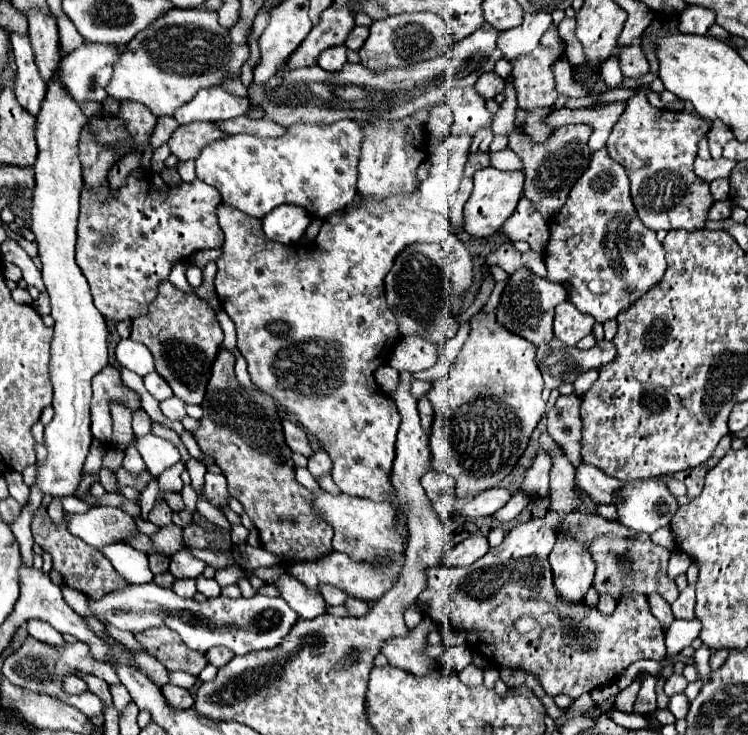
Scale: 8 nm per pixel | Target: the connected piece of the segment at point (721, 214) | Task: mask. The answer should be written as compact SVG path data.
M730 200L714 202L712 208L708 210L708 220L724 220L724 218L730 218L730 208L732 208L732 202Z

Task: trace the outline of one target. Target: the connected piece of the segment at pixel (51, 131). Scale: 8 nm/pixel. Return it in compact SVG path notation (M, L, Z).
M54 80L48 84L48 92L42 104L40 114L36 116L36 140L38 140L38 160L34 164L36 168L36 188L32 198L32 222L30 230L36 236L38 242L38 256L42 260L42 276L44 284L50 296L52 304L52 318L54 318L54 338L52 338L52 366L50 366L50 378L54 386L54 410L56 416L44 430L44 446L48 450L48 456L44 462L36 464L36 482L34 486L40 488L42 494L50 496L68 496L74 494L80 480L82 480L82 468L92 444L92 432L90 432L90 400L92 400L92 376L98 374L102 368L110 366L108 360L108 346L106 346L106 322L104 316L98 312L98 308L92 304L92 292L88 288L88 282L84 274L80 272L76 260L74 260L74 246L76 246L76 224L78 224L78 212L80 212L80 194L82 194L82 174L80 174L80 160L78 160L78 136L80 130L88 122L88 118L82 114L78 104L60 88L60 84Z

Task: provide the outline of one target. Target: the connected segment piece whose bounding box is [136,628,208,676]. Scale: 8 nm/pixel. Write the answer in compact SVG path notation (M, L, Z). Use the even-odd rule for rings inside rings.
M150 628L136 634L136 640L146 648L148 654L158 658L168 670L182 670L198 676L208 664L204 654L190 650L170 628Z

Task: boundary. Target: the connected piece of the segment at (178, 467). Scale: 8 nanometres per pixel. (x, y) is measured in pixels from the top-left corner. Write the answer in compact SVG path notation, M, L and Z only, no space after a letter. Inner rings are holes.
M180 460L180 462L176 462L174 466L166 468L166 470L158 476L158 482L160 482L160 496L162 496L162 490L172 490L172 492L180 492L180 490L182 490L184 482L182 482L180 474L182 474L184 470L186 470L186 466L184 466L184 462Z

